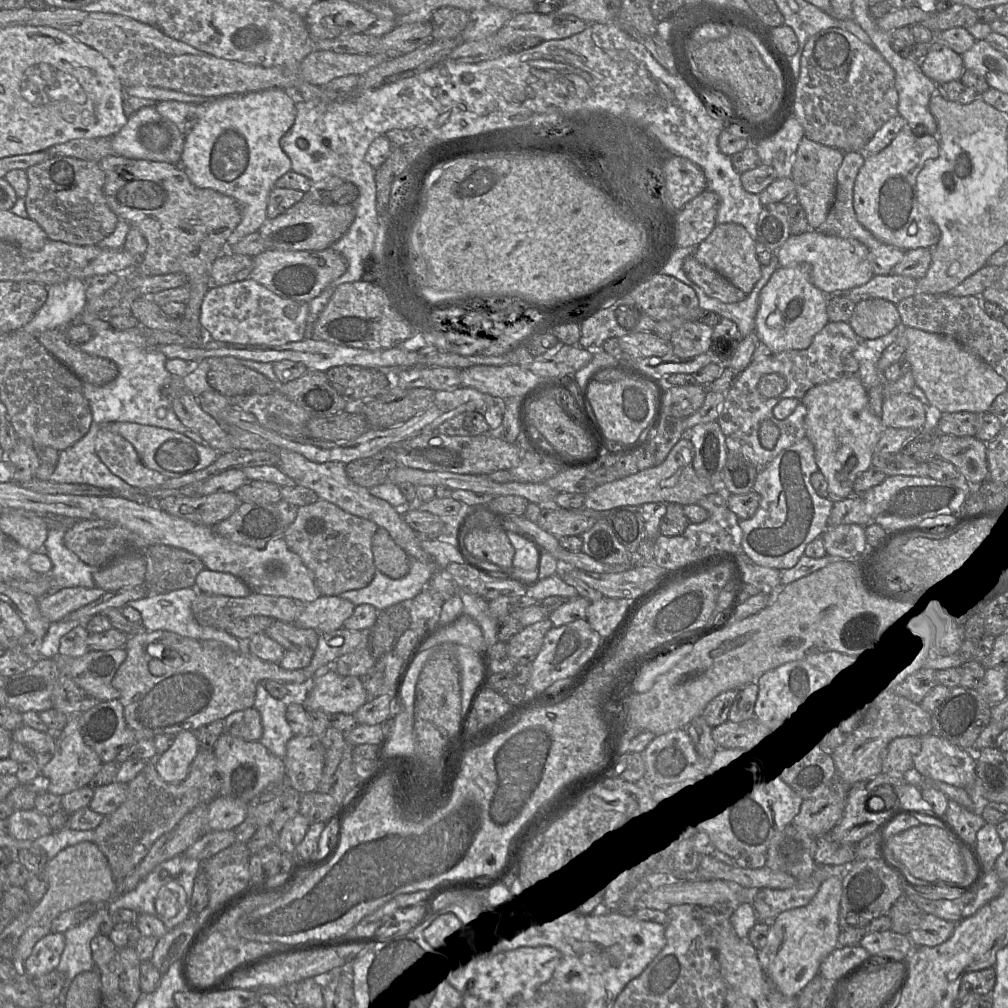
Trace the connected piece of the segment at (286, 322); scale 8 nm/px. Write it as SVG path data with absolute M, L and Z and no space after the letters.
M247 278L227 285L211 285L201 304L200 323L214 341L242 345L283 345L305 338L309 303L282 298Z

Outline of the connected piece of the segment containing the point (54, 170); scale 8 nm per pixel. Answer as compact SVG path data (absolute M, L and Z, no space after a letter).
M53 156L26 170L28 217L37 222L53 241L93 246L112 234L119 218L109 208L104 194L105 173L98 162L69 156Z

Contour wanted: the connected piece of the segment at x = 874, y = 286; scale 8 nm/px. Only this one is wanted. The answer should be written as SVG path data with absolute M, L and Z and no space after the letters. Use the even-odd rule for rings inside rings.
M901 275L874 276L863 286L844 294L854 303L868 299L884 299L898 305L902 300L917 293L918 280Z

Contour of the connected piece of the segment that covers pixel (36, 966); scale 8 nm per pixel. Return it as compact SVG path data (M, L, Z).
M50 933L40 939L24 963L25 974L33 979L55 970L65 948L64 933Z

